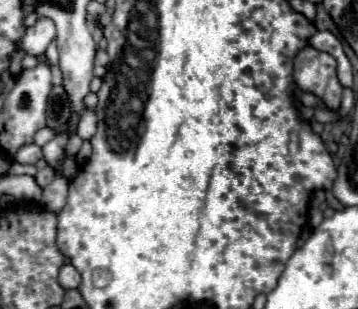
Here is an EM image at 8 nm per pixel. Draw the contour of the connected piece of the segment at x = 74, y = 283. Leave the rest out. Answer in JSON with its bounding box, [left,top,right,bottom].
[58,265,82,291]

